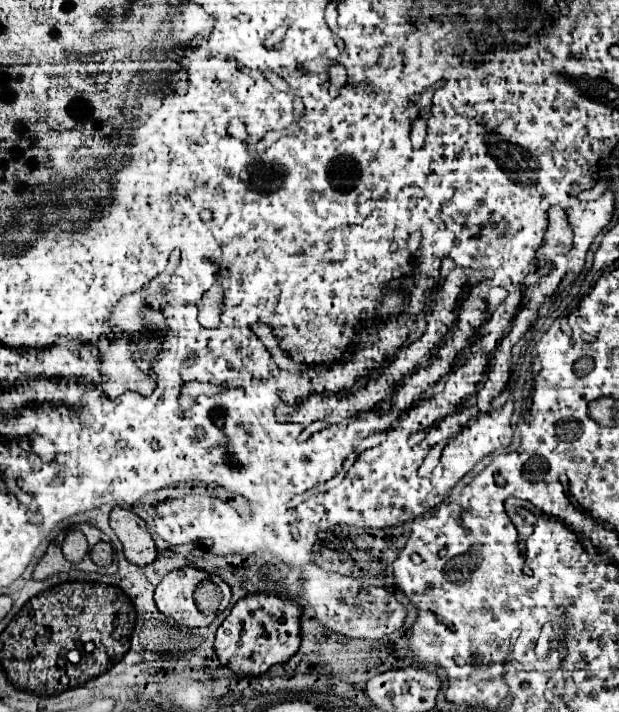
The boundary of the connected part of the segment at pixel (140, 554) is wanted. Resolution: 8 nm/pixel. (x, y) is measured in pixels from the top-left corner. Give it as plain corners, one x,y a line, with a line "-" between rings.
115,506
111,510
111,528
123,542
123,552
129,562
147,566
157,558
155,542
147,530
147,524
135,512

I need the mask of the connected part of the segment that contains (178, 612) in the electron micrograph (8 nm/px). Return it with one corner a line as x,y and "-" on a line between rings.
183,566
179,570
169,572
157,586
155,590
155,604
157,608
165,614
171,616
177,624
189,626
189,628
199,628
199,626
209,626
217,614
221,614
231,600
231,588
225,580
219,576
199,570
195,566

